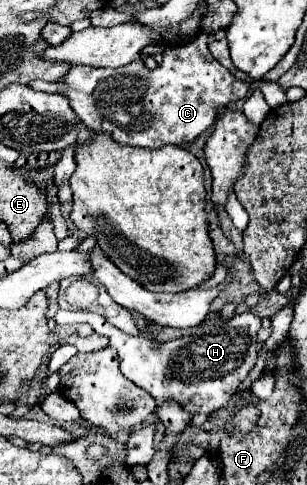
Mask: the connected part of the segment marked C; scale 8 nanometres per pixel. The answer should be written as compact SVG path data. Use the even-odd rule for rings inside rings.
M207 34L189 44L167 46L155 70L149 70L141 58L123 68L71 66L57 82L65 84L63 96L69 98L71 108L89 130L109 132L117 142L141 148L193 142L215 122L219 108L243 100L251 88L211 56Z

